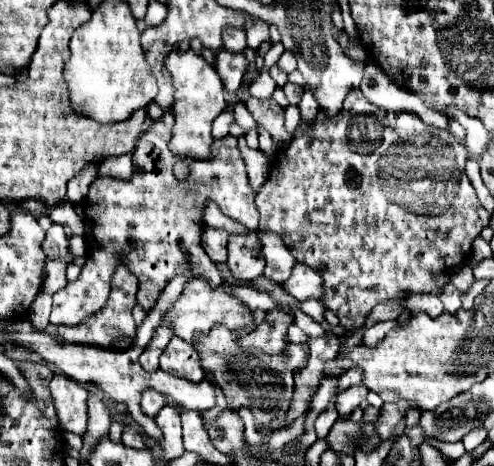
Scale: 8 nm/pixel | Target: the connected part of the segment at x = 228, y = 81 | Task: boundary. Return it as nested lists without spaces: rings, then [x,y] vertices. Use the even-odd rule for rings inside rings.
[[[221,48],[215,54],[215,70],[223,80],[223,88],[231,94],[237,92],[237,88],[241,86],[245,68],[247,68],[247,60],[243,54],[231,54],[225,48]]]

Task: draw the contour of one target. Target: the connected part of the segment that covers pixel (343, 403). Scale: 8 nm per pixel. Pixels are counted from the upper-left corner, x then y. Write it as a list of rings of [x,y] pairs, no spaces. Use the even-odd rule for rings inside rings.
[[[351,386],[345,392],[339,392],[339,396],[337,396],[339,416],[347,418],[359,406],[359,402],[365,400],[365,396],[367,396],[367,388],[363,388],[363,386]]]

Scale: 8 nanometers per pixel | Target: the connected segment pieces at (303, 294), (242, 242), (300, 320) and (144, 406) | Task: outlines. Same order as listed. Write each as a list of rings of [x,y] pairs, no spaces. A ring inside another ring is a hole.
[[[297,262],[293,266],[291,278],[283,284],[283,290],[297,300],[307,300],[307,298],[321,300],[321,296],[323,296],[321,276],[317,276],[317,272],[309,270],[305,264]]]
[[[255,232],[247,236],[231,236],[227,248],[229,248],[227,266],[235,280],[253,282],[257,276],[263,274],[265,258],[261,256],[261,244],[257,244]]]
[[[293,310],[293,314],[295,314],[295,324],[297,324],[309,338],[317,338],[317,336],[321,336],[321,332],[325,332],[325,330],[321,328],[321,324],[313,322],[307,314],[303,314],[303,312],[299,312],[299,310]]]
[[[152,388],[145,389],[140,402],[140,408],[144,414],[153,418],[153,416],[157,416],[157,412],[159,412],[163,406],[167,406],[167,402],[165,402],[165,398],[163,398],[159,392],[153,392]]]

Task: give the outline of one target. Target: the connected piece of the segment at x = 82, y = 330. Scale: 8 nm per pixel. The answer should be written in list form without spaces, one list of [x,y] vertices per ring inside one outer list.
[[[117,266],[117,270],[111,276],[111,294],[109,294],[107,304],[77,326],[59,326],[57,336],[63,338],[65,342],[93,344],[93,346],[101,346],[101,348],[107,348],[113,340],[117,340],[117,336],[135,336],[137,326],[131,316],[131,310],[137,304],[135,294],[137,294],[137,276],[133,276],[133,272],[127,270],[127,266]]]

